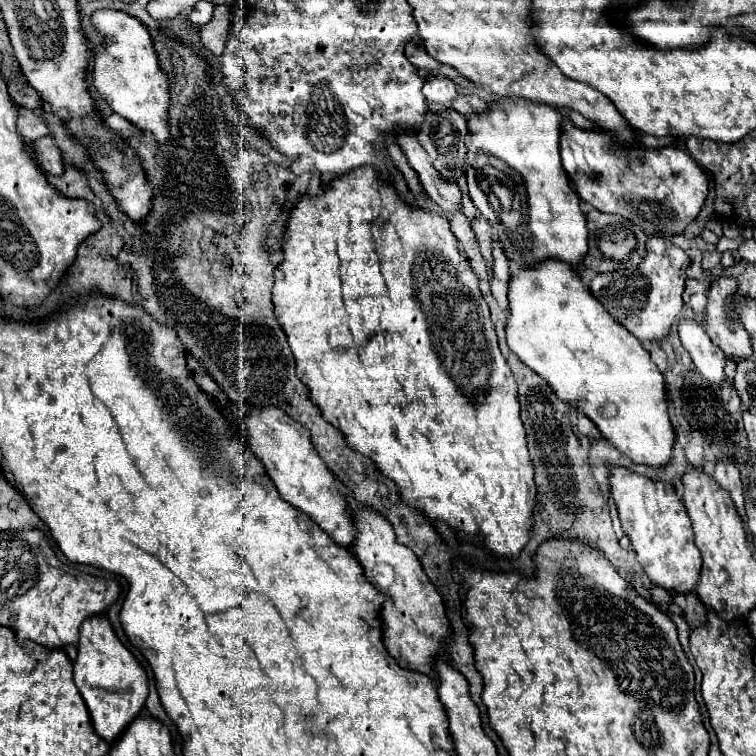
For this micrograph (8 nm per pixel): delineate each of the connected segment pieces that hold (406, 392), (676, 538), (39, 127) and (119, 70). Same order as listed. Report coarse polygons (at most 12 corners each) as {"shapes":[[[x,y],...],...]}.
{"shapes":[[[373,166],[289,212],[273,304],[407,506],[517,556],[517,384],[447,216]],[[609,468],[637,560],[665,590],[693,592],[701,552],[671,484]],[[19,108],[17,132],[25,142],[47,136],[39,114]],[[93,14],[107,36],[93,86],[141,132],[169,140],[169,76],[145,24]]]}

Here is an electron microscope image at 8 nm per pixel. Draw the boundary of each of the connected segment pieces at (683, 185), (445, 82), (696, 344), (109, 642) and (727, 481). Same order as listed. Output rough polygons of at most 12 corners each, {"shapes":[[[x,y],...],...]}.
{"shapes":[[[561,120],[575,192],[669,238],[707,198],[683,150],[629,148]],[[433,74],[425,78],[427,102],[449,108],[459,96],[449,76]],[[681,318],[677,330],[697,372],[711,384],[725,378],[725,354],[703,324]],[[103,614],[81,624],[73,678],[105,742],[145,706],[147,674]],[[731,460],[715,464],[713,478],[731,494],[737,512],[747,522],[739,468]]]}

